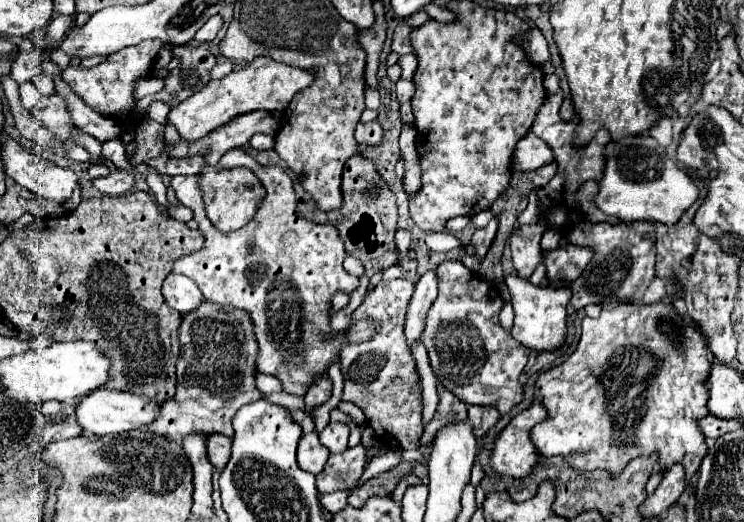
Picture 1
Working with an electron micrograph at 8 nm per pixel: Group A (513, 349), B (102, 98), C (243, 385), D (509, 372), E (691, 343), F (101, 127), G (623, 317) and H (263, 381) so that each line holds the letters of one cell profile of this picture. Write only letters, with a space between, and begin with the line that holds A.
A D
B
C
E G
F
H

